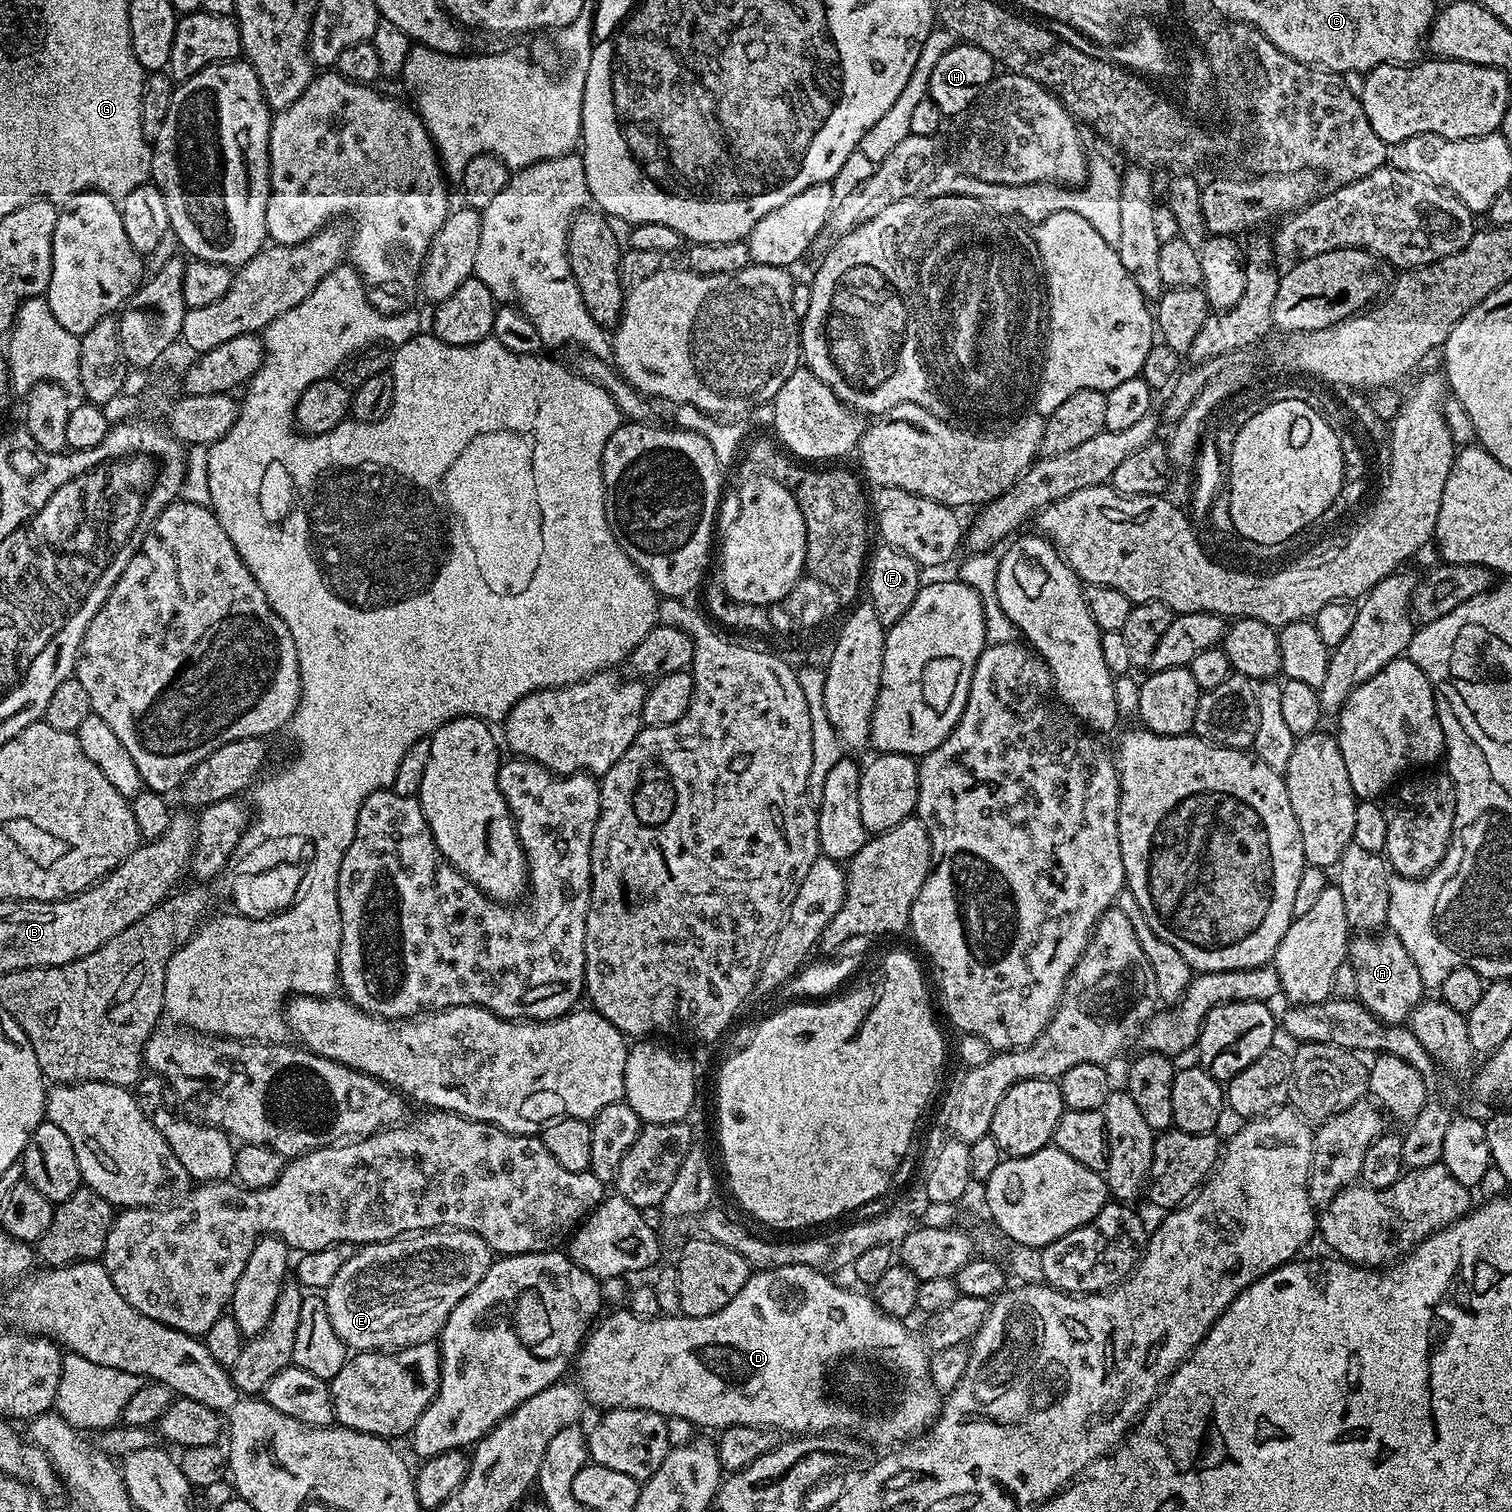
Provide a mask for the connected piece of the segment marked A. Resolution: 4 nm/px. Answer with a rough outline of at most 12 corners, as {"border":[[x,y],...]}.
{"border":[[1392,931],[1356,934],[1355,999],[1404,1024],[1425,999],[1414,958]]}

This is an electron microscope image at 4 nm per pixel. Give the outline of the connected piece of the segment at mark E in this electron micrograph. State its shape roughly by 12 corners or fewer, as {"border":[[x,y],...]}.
{"border":[[429,1228],[357,1247],[323,1293],[353,1353],[435,1341],[494,1253]]}

